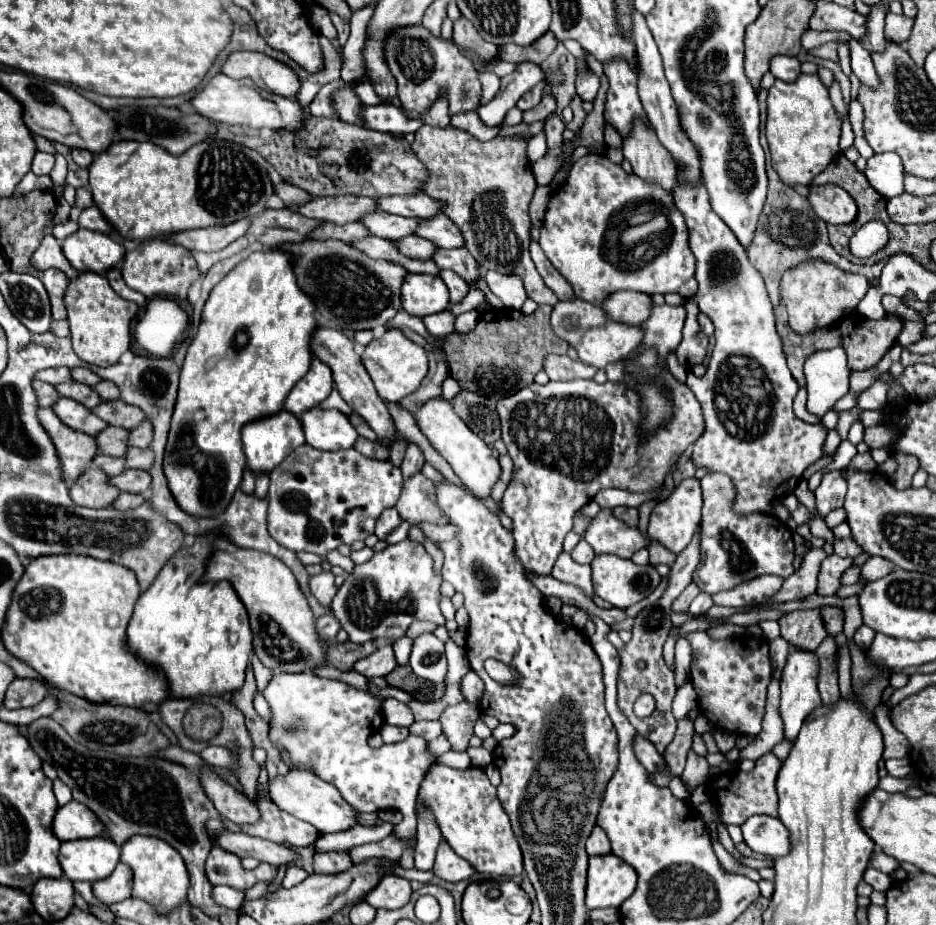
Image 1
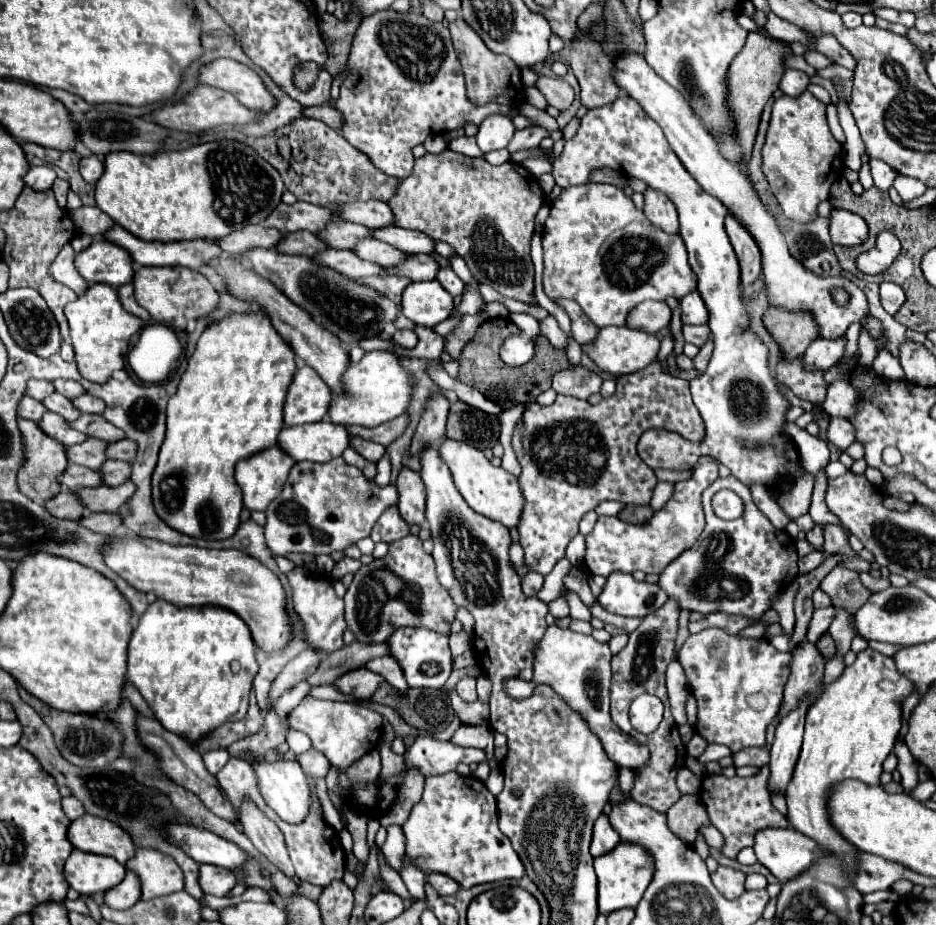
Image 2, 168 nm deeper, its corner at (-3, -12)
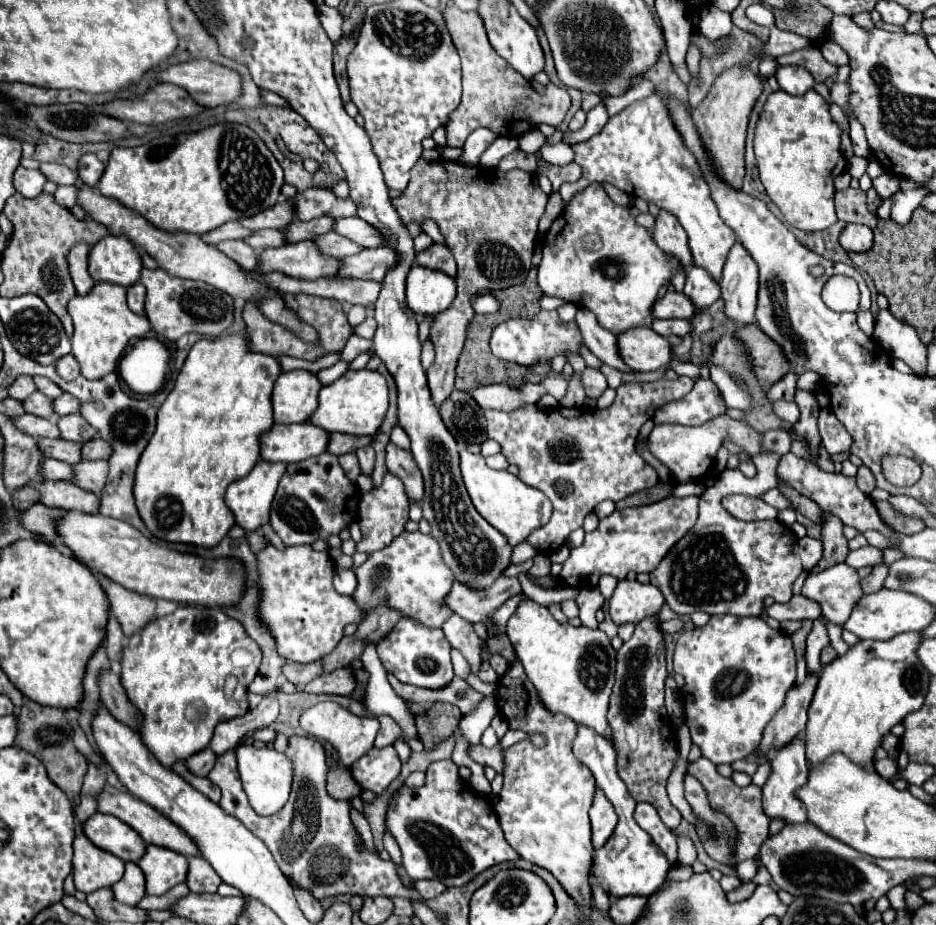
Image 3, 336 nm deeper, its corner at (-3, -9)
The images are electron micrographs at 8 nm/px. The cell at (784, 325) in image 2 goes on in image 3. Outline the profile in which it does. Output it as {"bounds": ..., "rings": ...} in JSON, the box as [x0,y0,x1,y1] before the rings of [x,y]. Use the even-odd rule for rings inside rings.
{"bounds":[737,323,791,383],"rings":[[[755,323],[741,325],[737,337],[747,345],[749,355],[753,357],[753,367],[761,383],[775,383],[791,371],[791,363],[785,357],[783,349],[767,337]]]}

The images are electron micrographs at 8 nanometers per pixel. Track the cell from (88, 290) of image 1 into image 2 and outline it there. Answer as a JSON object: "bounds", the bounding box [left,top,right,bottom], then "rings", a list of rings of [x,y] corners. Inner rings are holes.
{"bounds":[65,284,143,382],"rings":[[[93,284],[75,302],[65,306],[65,316],[71,328],[71,340],[75,348],[75,362],[83,378],[91,382],[105,382],[115,370],[125,366],[125,352],[131,336],[143,328],[143,320],[123,310],[117,290],[109,284]]]}

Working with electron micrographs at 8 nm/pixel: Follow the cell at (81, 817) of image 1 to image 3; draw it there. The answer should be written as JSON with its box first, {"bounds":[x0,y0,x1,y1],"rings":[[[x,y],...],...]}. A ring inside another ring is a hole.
{"bounds":[81,811,147,861],"rings":[[[97,811],[93,817],[81,823],[81,827],[89,841],[123,861],[139,861],[145,855],[147,845],[141,835],[113,815]]]}

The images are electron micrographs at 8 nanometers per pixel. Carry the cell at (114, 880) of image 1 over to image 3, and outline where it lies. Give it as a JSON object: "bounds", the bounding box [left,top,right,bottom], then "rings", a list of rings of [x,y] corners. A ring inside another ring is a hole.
{"bounds":[111,863,145,905],"rings":[[[125,863],[125,875],[111,887],[115,899],[125,905],[137,905],[145,897],[145,877],[137,863]]]}

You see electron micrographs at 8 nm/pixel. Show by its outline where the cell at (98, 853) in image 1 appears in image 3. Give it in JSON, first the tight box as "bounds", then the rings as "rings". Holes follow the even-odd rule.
{"bounds":[73,835,123,893],"rings":[[[85,835],[73,841],[73,881],[83,893],[111,887],[123,877],[123,861],[99,847],[95,847]]]}

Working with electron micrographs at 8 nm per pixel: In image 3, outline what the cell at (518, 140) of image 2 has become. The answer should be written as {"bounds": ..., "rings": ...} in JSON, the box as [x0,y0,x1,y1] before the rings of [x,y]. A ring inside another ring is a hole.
{"bounds":[497,149,537,173],"rings":[[[515,149],[513,153],[505,155],[497,167],[501,167],[501,171],[509,171],[509,169],[525,169],[529,173],[535,171],[535,163],[537,157],[535,155],[529,155],[529,153],[523,153],[521,149]]]}

